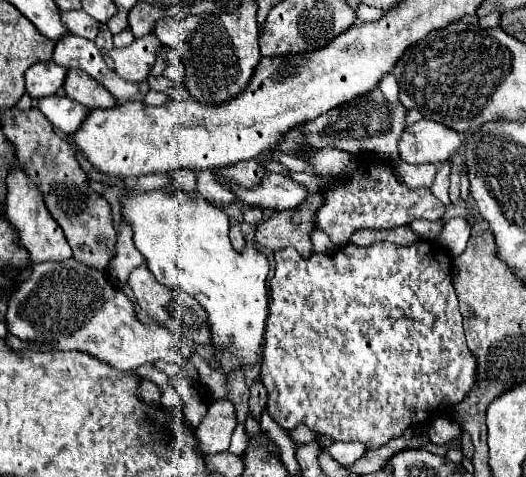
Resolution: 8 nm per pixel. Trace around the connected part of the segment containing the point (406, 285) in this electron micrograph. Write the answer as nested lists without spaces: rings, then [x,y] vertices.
[[[418,241],[414,245],[402,247],[394,243],[374,243],[370,247],[358,245],[344,245],[330,255],[312,253],[308,259],[302,259],[296,249],[284,247],[274,251],[276,273],[270,279],[272,303],[270,303],[270,317],[266,327],[266,343],[264,343],[264,361],[260,371],[260,381],[268,391],[266,411],[272,419],[276,419],[286,431],[292,431],[296,425],[306,425],[312,433],[328,435],[338,441],[360,441],[368,445],[368,449],[378,449],[386,445],[390,439],[400,437],[410,425],[426,423],[432,413],[442,413],[458,405],[476,385],[476,357],[468,349],[464,339],[462,315],[458,309],[456,291],[452,285],[452,259],[446,249],[438,243]]]

